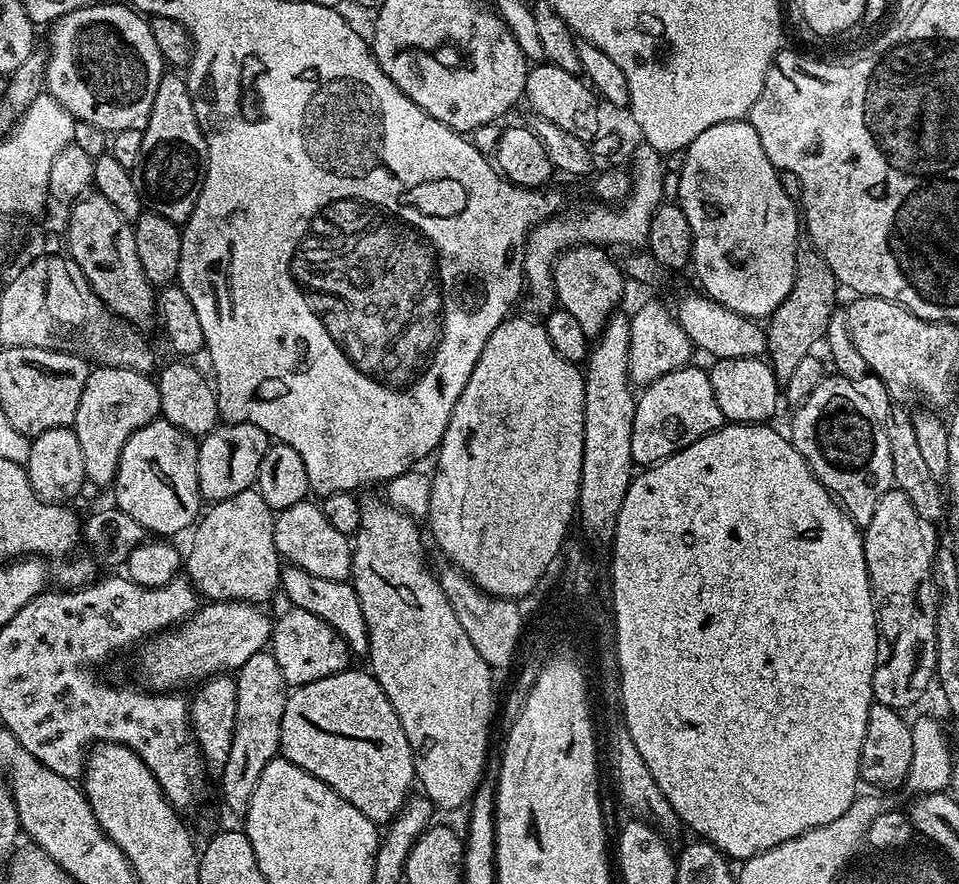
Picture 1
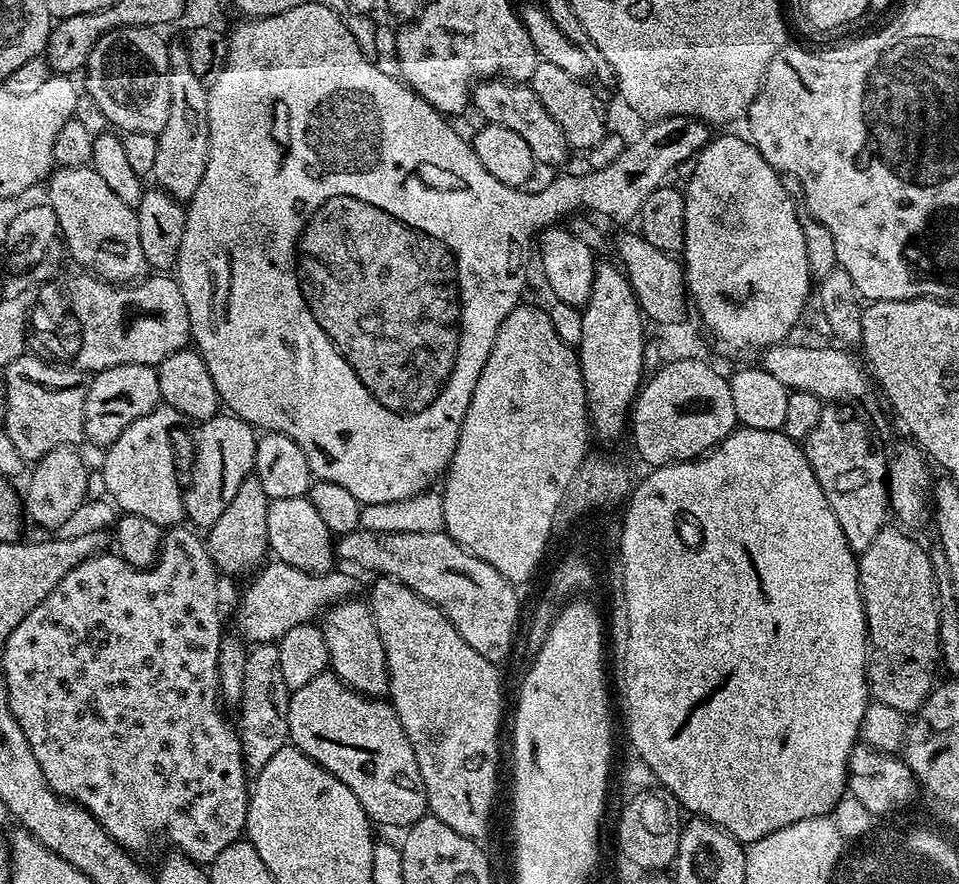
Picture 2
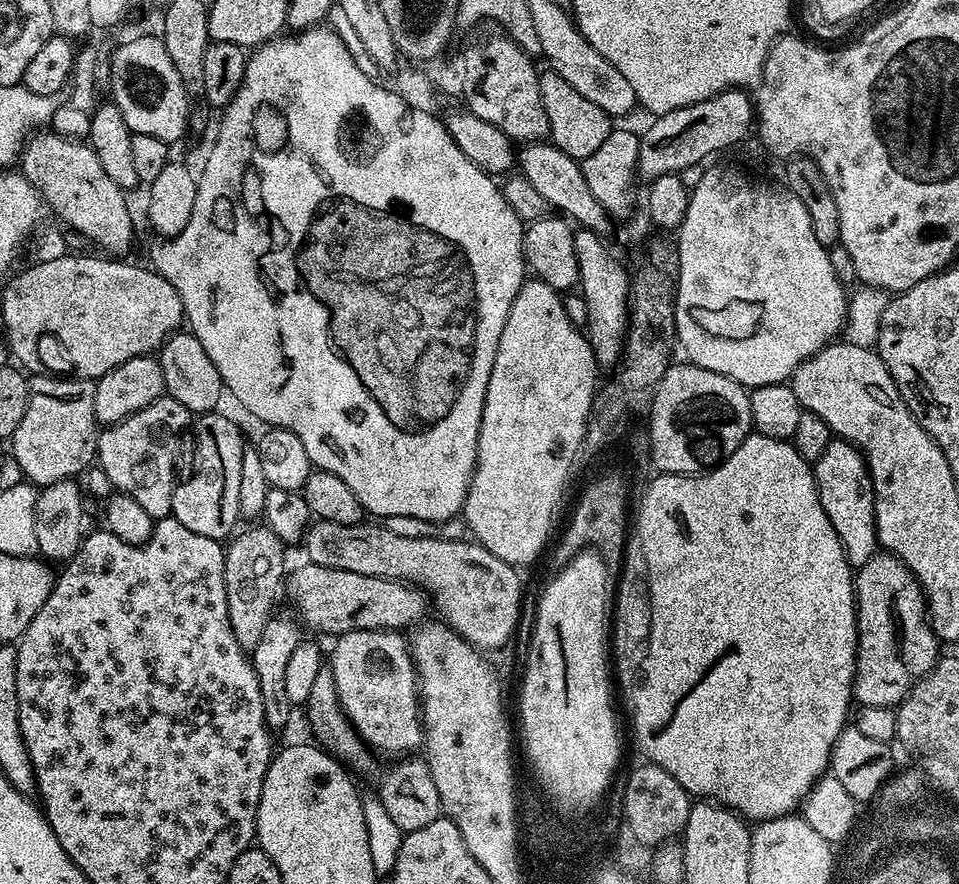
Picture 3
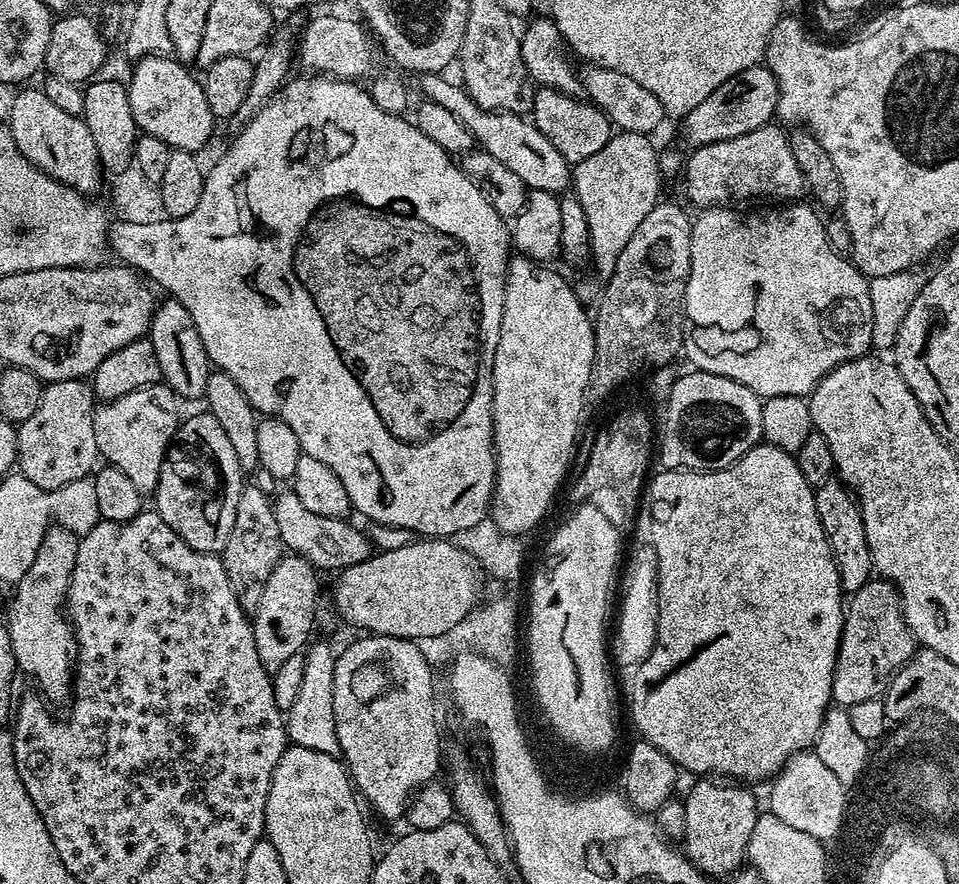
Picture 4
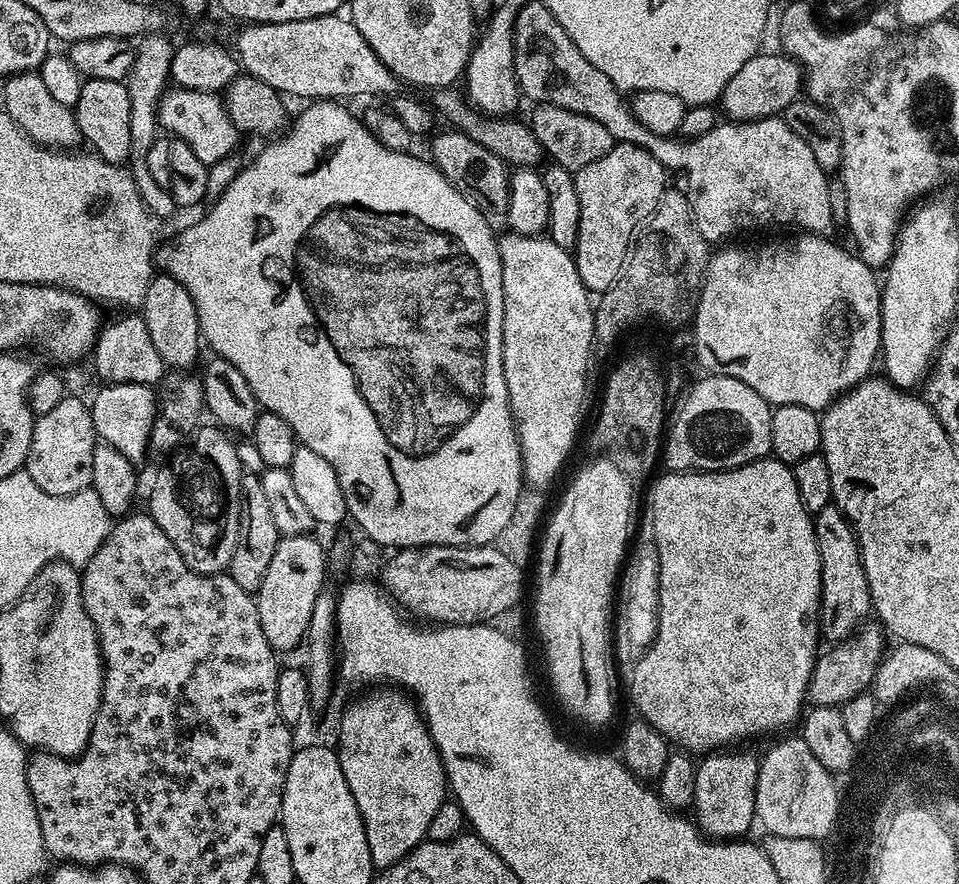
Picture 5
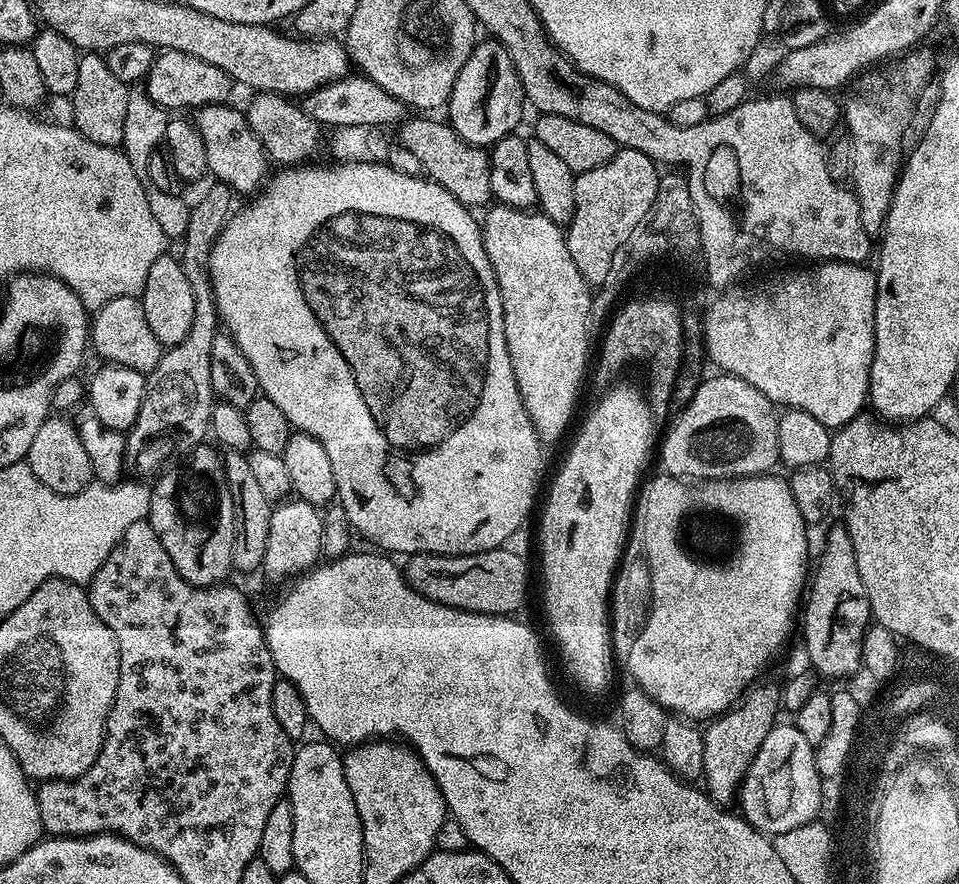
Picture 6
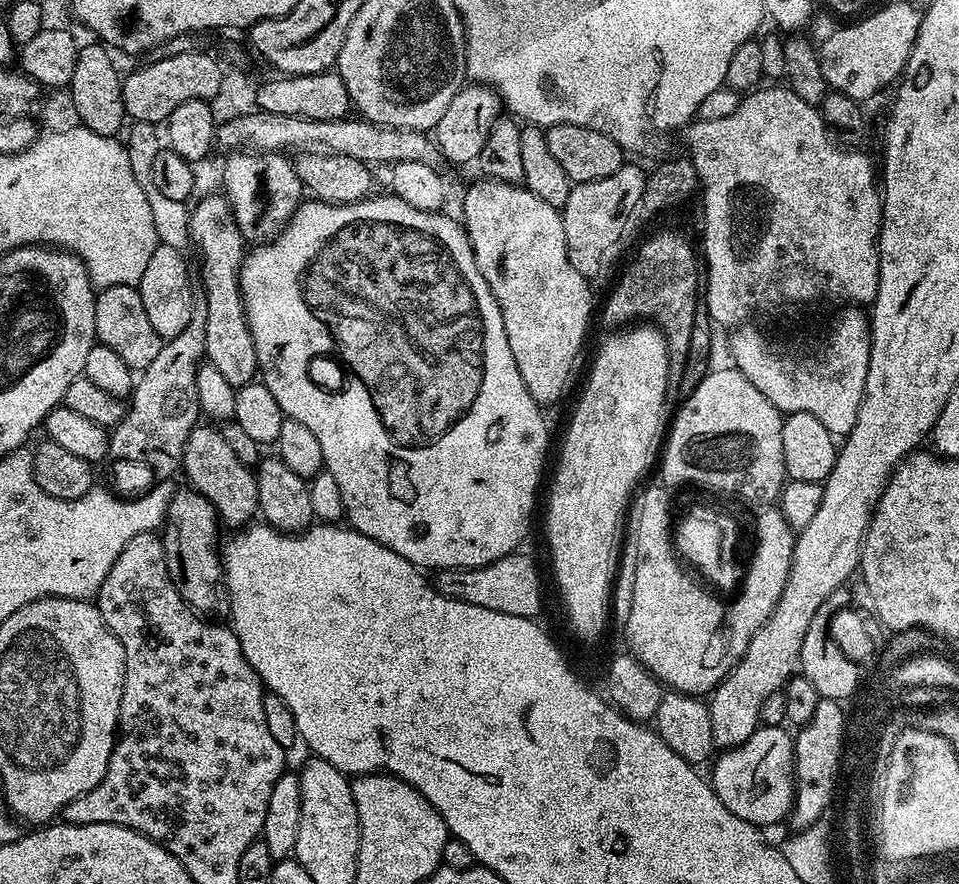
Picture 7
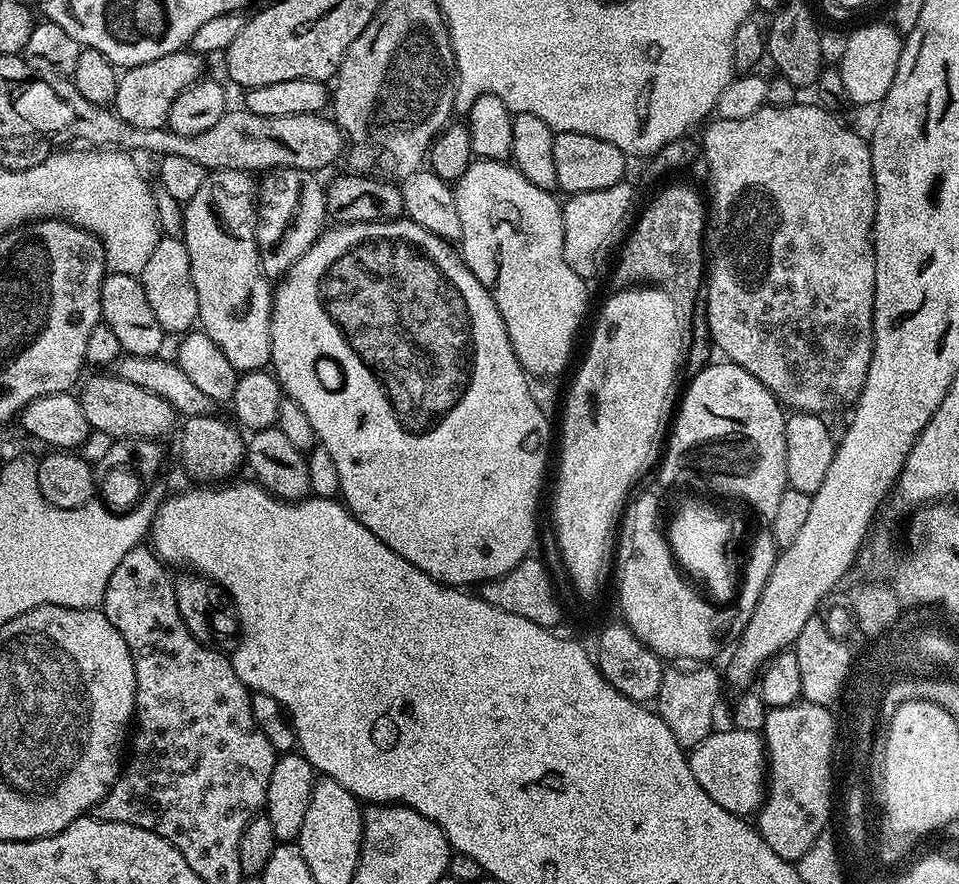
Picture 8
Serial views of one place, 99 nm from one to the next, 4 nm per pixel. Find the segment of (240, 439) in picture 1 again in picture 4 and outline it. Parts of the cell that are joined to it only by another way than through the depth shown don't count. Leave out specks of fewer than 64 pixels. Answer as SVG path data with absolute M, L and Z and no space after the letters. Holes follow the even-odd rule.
M207 410L196 412L192 417L185 419L178 429L179 443L184 443L184 452L189 456L188 468L184 472L184 480L171 480L168 474L161 475L158 486L154 493L154 510L190 546L199 552L210 552L213 554L223 553L226 542L230 542L230 530L234 530L234 514L238 510L238 498L242 487L242 470L238 466L238 458L230 443L230 437L222 431L218 418Z

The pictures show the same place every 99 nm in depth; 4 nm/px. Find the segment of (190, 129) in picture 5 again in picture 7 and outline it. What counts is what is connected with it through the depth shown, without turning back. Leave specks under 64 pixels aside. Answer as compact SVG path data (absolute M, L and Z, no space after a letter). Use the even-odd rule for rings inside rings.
M234 152L225 160L228 161L224 164L222 192L228 197L228 205L232 207L240 233L252 246L271 242L288 225L302 203L302 185L295 163L279 152Z

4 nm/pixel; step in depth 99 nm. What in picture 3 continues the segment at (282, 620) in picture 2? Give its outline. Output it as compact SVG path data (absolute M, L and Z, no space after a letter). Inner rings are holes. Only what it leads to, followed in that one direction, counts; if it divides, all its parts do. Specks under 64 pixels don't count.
M304 562L301 568L293 572L291 569L287 573L286 594L287 590L296 607L295 615L314 631L329 632L332 638L358 628L404 630L404 627L407 629L423 621L426 616L424 611L430 608L429 597L403 580L374 578L366 574L354 574L354 570L334 570L330 566L318 566L311 562Z

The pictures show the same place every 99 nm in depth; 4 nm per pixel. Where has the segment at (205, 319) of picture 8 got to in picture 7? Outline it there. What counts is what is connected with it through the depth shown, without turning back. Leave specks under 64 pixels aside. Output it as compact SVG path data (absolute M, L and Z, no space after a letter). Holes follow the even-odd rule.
M223 194L208 196L205 200L197 199L191 209L192 221L190 230L192 231L191 243L200 247L200 280L204 283L202 293L206 298L206 346L205 357L207 363L214 366L214 370L219 370L226 382L234 389L241 388L253 383L257 379L260 363L258 354L254 350L254 338L248 329L248 319L244 313L244 296L240 293L240 268L244 264L246 255L246 241L244 235L240 233L240 228L236 225L236 218L232 214L232 207L228 205L228 197Z

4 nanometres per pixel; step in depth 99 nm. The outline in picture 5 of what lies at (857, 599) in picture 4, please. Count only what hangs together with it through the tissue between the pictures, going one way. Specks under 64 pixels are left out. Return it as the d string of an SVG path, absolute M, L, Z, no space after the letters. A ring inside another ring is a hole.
M868 622L856 629L854 635L832 648L828 653L817 655L816 665L808 683L807 703L812 706L835 708L844 701L861 695L873 683L876 668L886 652L886 633L879 623Z

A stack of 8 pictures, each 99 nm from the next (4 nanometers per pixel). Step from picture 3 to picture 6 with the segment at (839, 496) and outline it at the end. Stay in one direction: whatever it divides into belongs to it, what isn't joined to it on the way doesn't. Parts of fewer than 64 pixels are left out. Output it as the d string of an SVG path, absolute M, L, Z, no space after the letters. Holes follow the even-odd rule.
M843 523L834 525L824 540L820 561L817 564L815 561L814 575L806 588L802 620L803 616L804 652L812 663L811 671L817 677L829 676L832 680L840 680L861 671L863 638L872 620L872 607L870 598L866 598L866 586L862 586L862 574L858 574L854 542L850 542L850 534Z

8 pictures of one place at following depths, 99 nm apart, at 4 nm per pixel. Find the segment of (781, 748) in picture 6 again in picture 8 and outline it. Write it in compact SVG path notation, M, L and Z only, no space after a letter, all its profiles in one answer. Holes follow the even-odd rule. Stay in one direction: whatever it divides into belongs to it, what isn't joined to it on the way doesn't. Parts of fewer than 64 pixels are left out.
M733 726L729 727L728 730L715 729L698 746L689 751L688 765L698 784L724 810L745 818L759 811L766 795L766 777L768 774L767 752L764 749L764 739L759 731L748 731Z

